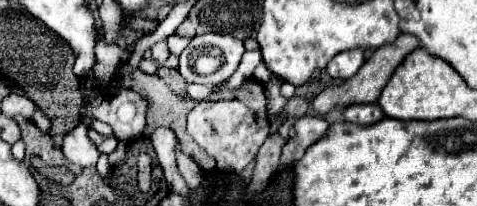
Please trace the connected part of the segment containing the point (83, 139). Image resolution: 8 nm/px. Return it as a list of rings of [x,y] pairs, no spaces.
[[[79,124],[63,138],[61,150],[73,164],[79,166],[95,166],[99,160],[99,150],[95,142],[91,142],[91,138],[87,136],[87,128],[83,124]]]

